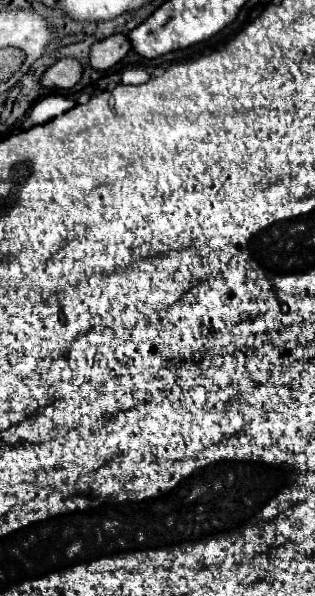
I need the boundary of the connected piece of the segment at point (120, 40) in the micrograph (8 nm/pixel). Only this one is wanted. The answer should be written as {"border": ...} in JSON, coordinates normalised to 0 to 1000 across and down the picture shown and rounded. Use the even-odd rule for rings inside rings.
{"border":[[[362,57],[349,64],[330,64],[305,70],[286,84],[286,111],[298,117],[343,117],[362,107],[375,107],[394,91],[413,87],[413,70],[394,57]]]}

